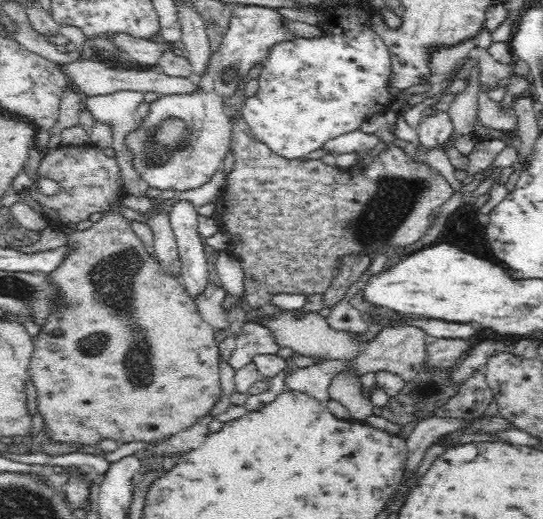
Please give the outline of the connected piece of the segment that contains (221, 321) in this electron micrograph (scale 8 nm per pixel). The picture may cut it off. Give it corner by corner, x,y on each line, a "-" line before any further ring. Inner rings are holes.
208,281
204,291
195,297
200,317
214,329
225,328
225,330
228,330
228,326
230,326
226,323
228,312
220,309
220,302
222,302
224,295
225,290
222,287

